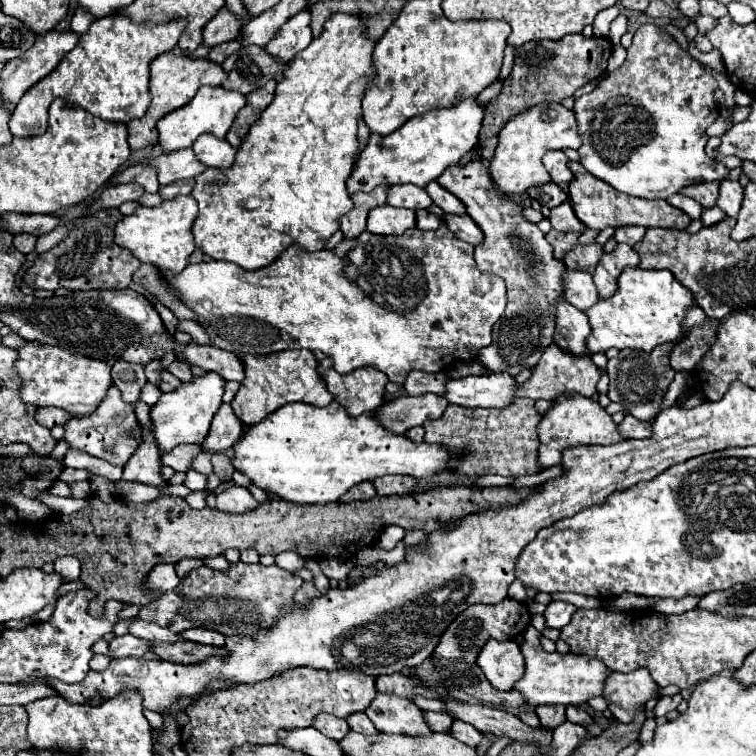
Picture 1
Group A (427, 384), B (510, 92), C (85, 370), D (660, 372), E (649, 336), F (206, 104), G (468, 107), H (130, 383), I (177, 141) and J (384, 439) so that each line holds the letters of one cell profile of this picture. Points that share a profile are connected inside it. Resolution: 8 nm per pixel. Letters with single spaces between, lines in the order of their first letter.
A
B
C
D
E
F I
G
H
J

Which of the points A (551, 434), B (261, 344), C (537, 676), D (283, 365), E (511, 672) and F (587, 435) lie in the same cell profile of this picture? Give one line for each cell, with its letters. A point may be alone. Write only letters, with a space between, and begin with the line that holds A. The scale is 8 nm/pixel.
A F
B
C
D
E

